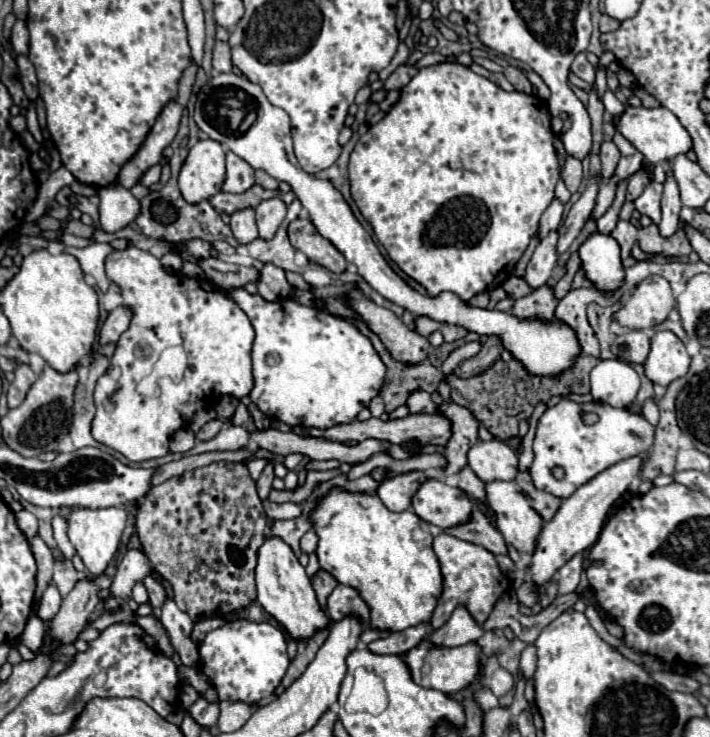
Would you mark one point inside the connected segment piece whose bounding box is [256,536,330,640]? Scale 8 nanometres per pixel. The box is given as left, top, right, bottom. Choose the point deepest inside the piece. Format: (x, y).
(284, 590)

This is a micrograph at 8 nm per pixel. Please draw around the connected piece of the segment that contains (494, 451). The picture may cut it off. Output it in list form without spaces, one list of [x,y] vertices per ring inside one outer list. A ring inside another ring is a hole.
[[[500,440],[478,442],[468,452],[472,472],[484,480],[514,480],[518,474],[518,454]]]

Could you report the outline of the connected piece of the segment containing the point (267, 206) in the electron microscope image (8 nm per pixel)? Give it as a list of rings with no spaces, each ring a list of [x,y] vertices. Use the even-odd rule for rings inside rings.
[[[280,198],[262,200],[256,206],[256,224],[258,224],[260,238],[264,238],[264,240],[272,238],[276,234],[278,226],[282,224],[284,216],[286,216],[286,204]]]

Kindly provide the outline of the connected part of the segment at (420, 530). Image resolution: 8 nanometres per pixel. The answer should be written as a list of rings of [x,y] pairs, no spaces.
[[[332,490],[328,496],[324,496],[310,518],[314,524],[314,532],[320,536],[316,548],[320,568],[330,572],[340,584],[358,590],[358,594],[370,608],[370,628],[402,632],[410,626],[430,622],[438,598],[442,596],[442,572],[432,550],[430,524],[418,518],[412,510],[390,512],[376,494],[350,494],[344,490]]]

